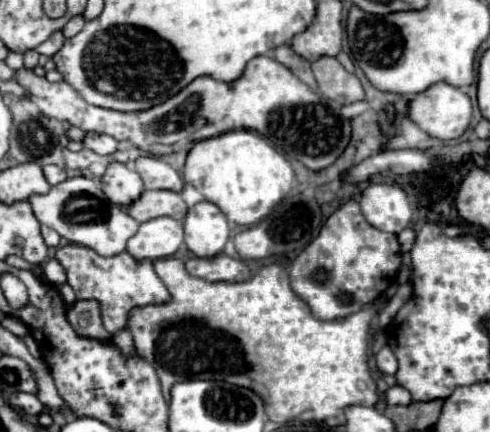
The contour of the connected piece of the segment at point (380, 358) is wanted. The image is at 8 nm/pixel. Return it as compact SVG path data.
M389 346L381 348L375 356L375 362L377 362L377 368L383 372L383 374L395 374L397 372L397 358L395 354L391 352Z

